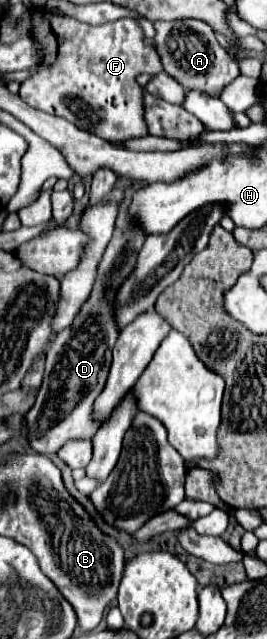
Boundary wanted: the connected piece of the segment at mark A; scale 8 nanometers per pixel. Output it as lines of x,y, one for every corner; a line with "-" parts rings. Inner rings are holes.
172,20
172,22
154,22
156,36
154,46
162,58
164,72
178,80
186,90
202,90
210,96
220,96
220,92
240,76
238,62
218,44
214,30
202,20

